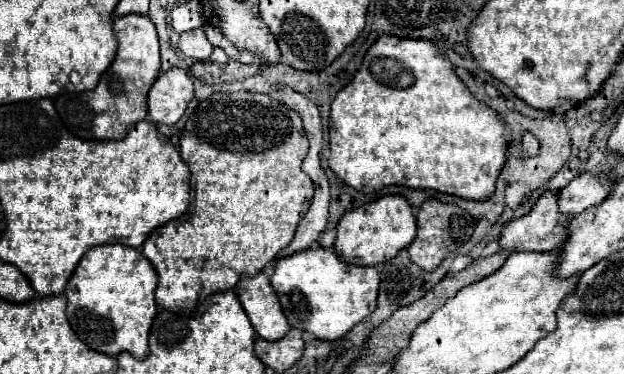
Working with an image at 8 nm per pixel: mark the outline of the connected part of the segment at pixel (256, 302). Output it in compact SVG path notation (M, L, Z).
M260 272L256 276L240 276L236 294L260 338L270 342L280 340L290 330L266 274Z

